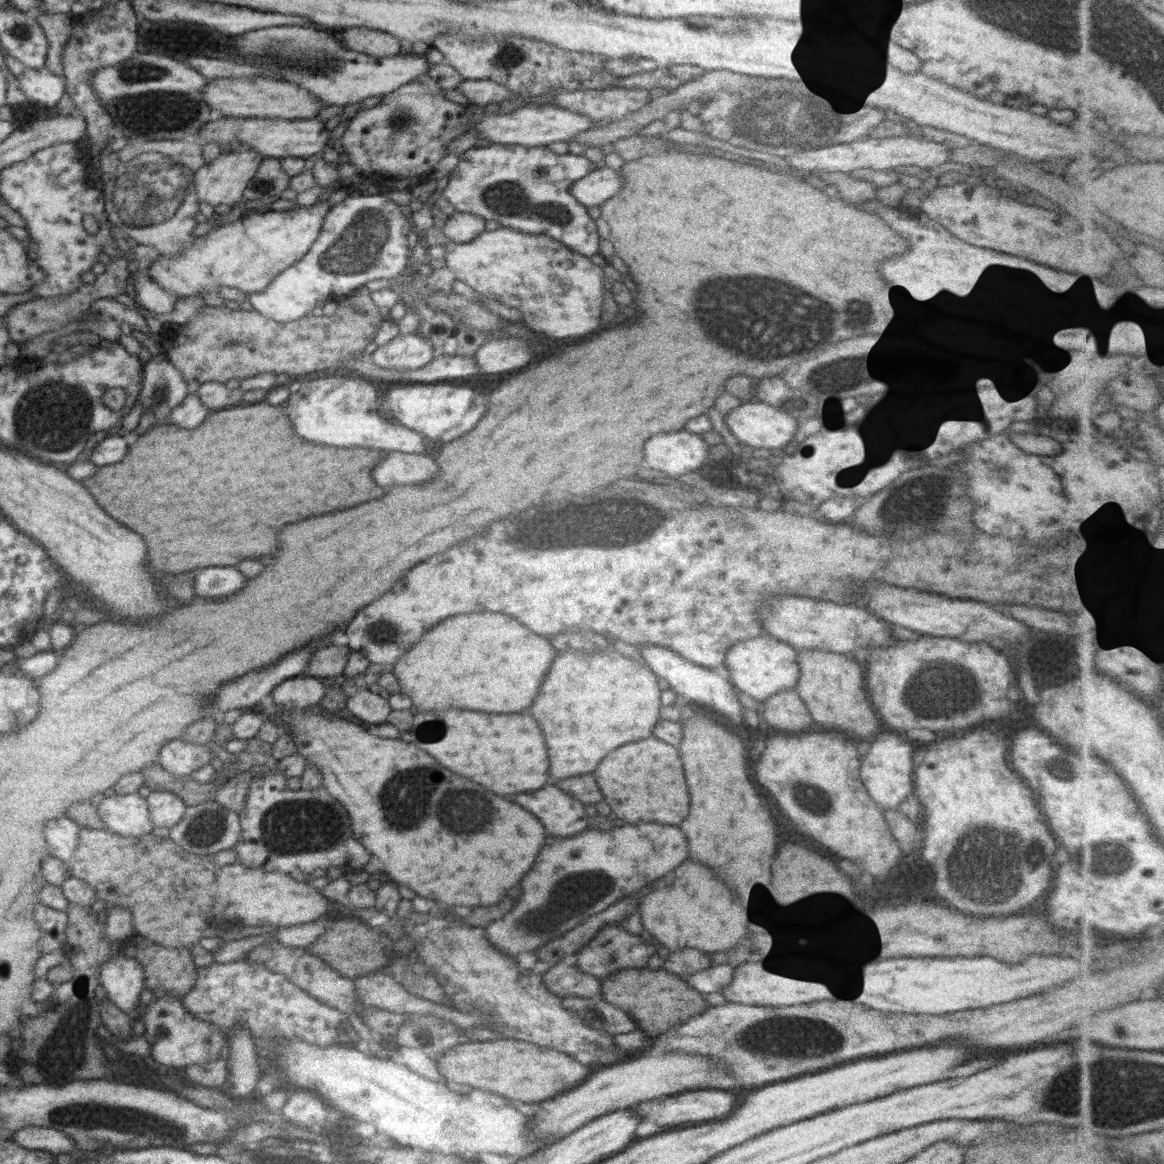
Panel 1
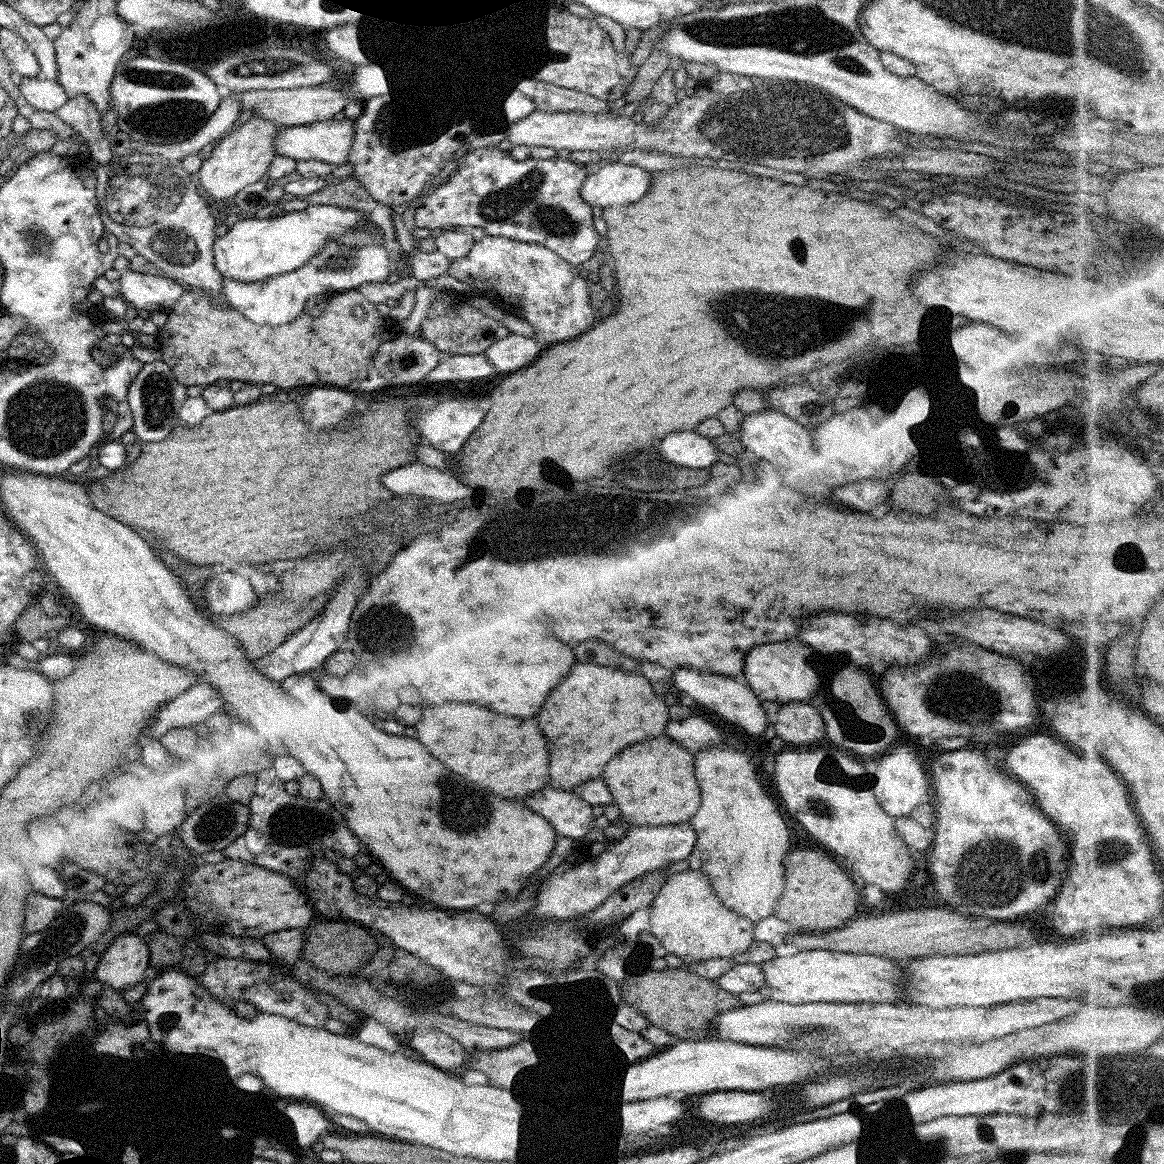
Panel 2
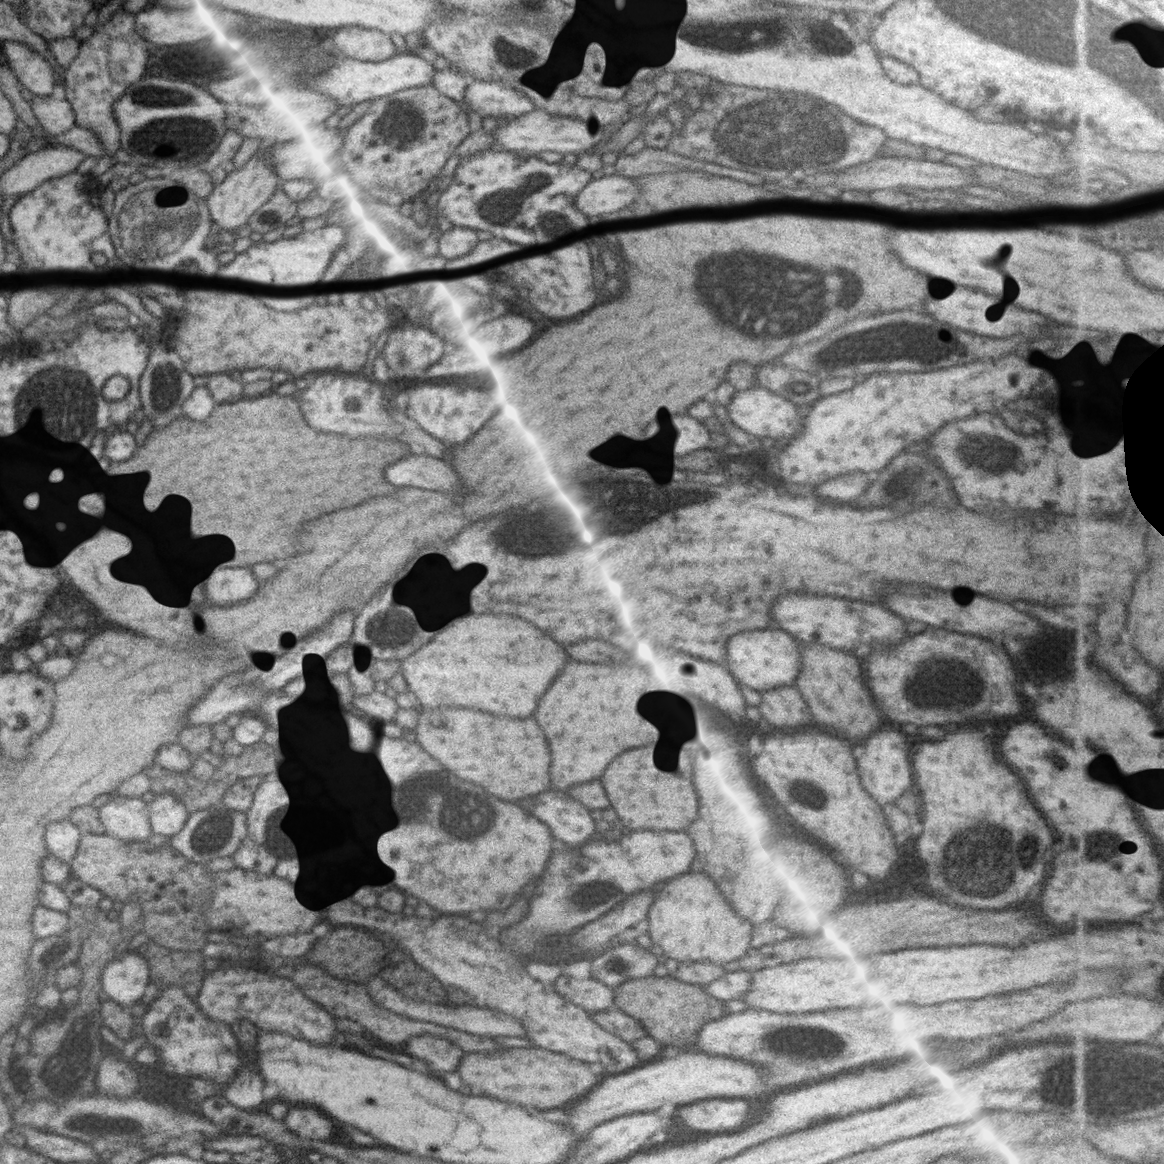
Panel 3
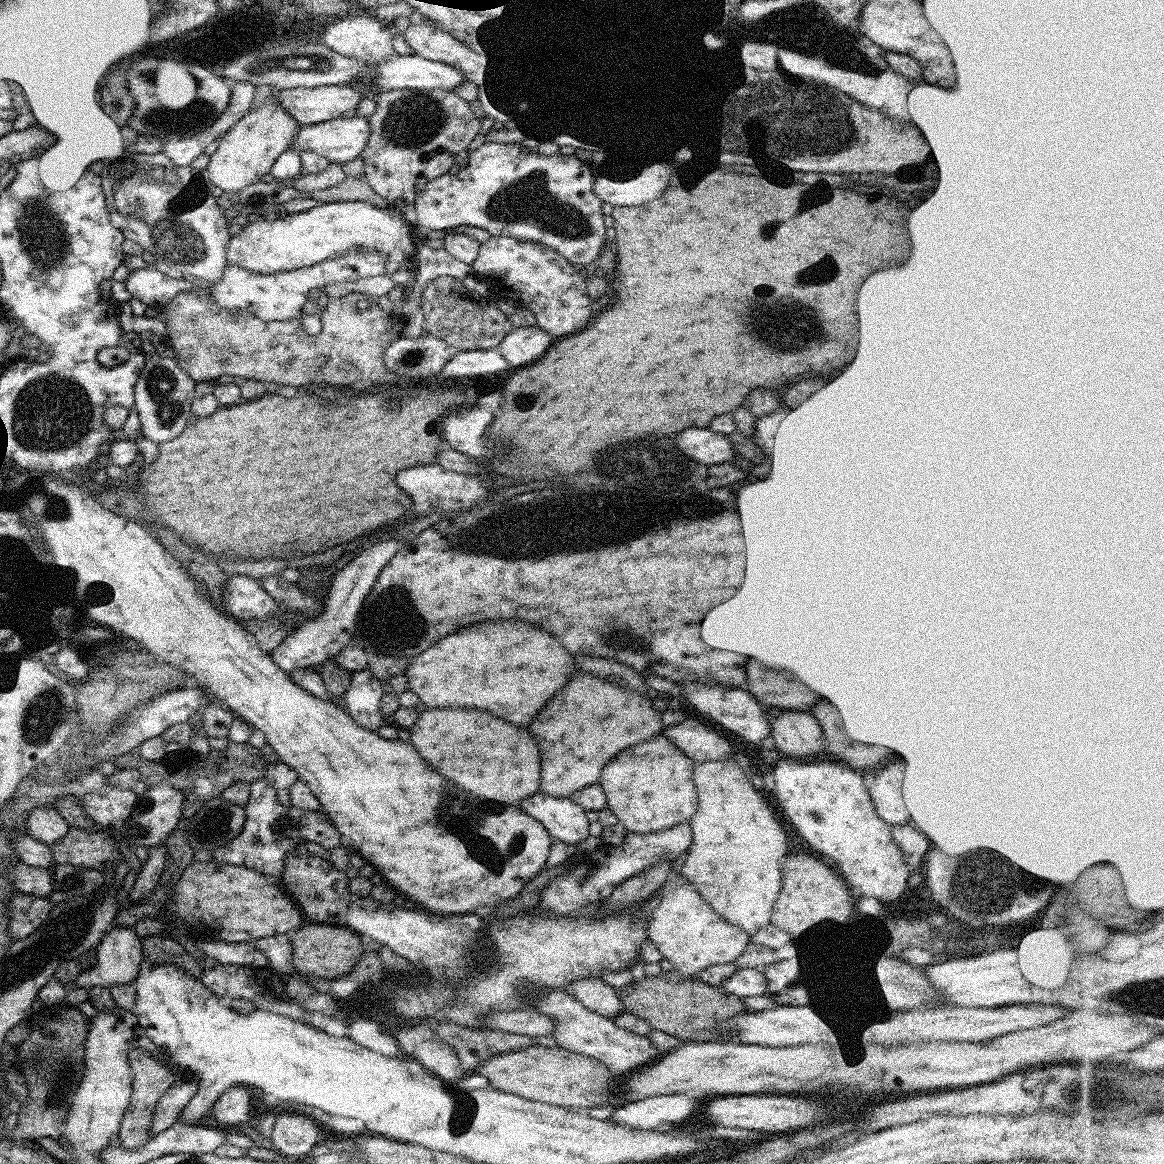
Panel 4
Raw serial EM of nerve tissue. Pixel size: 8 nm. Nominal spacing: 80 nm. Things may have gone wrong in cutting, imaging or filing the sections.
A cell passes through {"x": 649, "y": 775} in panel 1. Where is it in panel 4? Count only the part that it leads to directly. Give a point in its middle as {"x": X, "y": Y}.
{"x": 650, "y": 788}

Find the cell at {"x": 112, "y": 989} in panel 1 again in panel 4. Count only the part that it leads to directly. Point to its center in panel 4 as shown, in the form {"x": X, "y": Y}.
{"x": 119, "y": 956}

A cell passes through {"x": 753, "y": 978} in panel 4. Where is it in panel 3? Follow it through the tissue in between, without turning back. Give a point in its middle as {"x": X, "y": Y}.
{"x": 732, "y": 985}

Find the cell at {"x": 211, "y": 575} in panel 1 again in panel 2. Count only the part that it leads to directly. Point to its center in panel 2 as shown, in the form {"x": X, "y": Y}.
{"x": 227, "y": 594}

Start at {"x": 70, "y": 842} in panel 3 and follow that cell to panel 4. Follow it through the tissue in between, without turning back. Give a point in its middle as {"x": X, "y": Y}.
{"x": 47, "y": 825}

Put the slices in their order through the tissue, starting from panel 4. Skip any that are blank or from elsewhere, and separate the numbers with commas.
4, 2, 3, 1

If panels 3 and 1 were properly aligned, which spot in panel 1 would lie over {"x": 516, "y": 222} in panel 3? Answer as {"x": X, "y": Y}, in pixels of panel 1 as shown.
{"x": 520, "y": 213}

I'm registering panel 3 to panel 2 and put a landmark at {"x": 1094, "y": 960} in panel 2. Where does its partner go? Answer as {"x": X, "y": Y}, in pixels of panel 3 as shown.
{"x": 1082, "y": 953}

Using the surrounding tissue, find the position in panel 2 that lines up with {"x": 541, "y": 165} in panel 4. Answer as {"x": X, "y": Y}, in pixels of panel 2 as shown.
{"x": 535, "y": 168}

